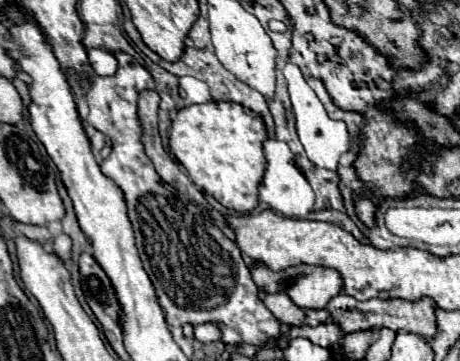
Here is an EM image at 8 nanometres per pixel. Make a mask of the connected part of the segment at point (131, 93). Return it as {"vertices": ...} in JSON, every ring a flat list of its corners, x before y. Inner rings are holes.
{"vertices":[[119,51,119,53,115,53,115,57,119,61,117,75,93,77,89,81,85,97,87,97,91,111,89,111,87,121,113,141,111,155,101,161,101,169,103,169,103,175,107,175,111,181,115,181,115,185,119,185,119,189,123,189,123,195,127,201,127,215,129,215,129,221,135,231,137,251,139,251,143,269,147,271,147,275,151,277,151,281,155,285,157,299,165,311,167,323,171,327,183,327,185,323,191,323,191,325,199,325,199,323,207,323,207,321,215,323,221,329,223,343,241,343,243,341,243,343,259,345,271,337,276,337,280,334,280,323,257,299,259,289,253,283,249,271,243,269,247,265,241,257,239,247,233,241,229,241,217,225,211,223,211,217,203,209,199,209,195,203,191,203,187,199,181,199,175,191,171,191,171,187,167,187,161,181,151,159,145,153,145,147,141,141,143,125,137,115,137,97,139,97,141,87,153,89,153,77,147,73,147,69,143,69,127,53]]}

